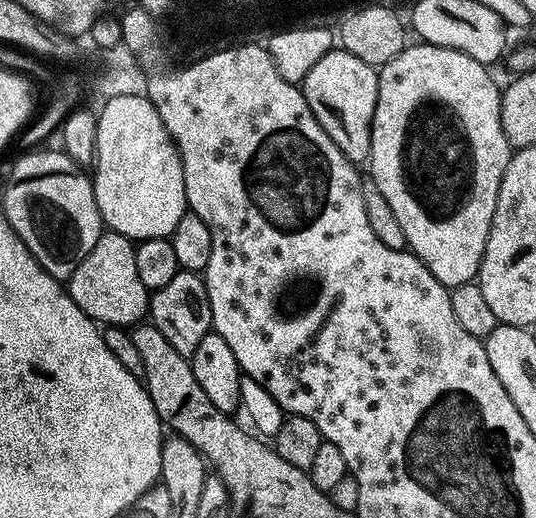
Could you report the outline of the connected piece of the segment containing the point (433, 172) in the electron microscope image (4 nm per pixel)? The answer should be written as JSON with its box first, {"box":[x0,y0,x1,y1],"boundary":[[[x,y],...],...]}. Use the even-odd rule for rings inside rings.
{"box":[369,42,513,290],"boundary":[[[415,42],[404,47],[397,58],[393,58],[388,64],[382,65],[378,69],[379,89],[377,90],[377,106],[373,114],[373,126],[371,127],[371,154],[369,165],[371,164],[370,179],[385,194],[385,202],[389,202],[389,207],[393,210],[393,215],[397,222],[401,222],[401,230],[405,230],[407,248],[414,252],[415,256],[427,267],[441,282],[452,290],[462,284],[472,282],[479,275],[481,258],[485,254],[485,242],[489,238],[489,226],[493,222],[493,210],[497,210],[497,194],[501,190],[501,178],[507,169],[507,163],[511,161],[513,149],[505,136],[501,122],[500,85],[495,85],[495,80],[490,76],[488,65],[477,62],[469,58],[469,54],[461,54],[452,48],[442,48],[432,44]]]}

